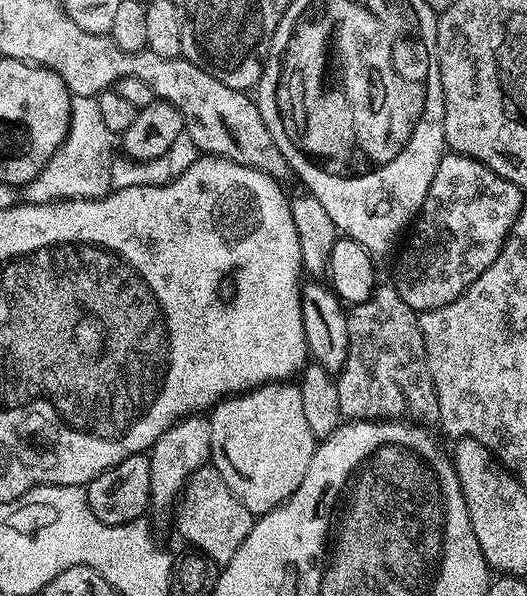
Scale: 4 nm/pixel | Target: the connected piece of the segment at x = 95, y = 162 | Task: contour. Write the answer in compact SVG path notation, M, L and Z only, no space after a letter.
M72 96L67 136L37 178L22 185L22 199L28 204L51 204L54 200L96 200L106 196L112 191L111 161L117 156L116 141L114 144L111 140L114 140L113 133L105 126L95 97Z

